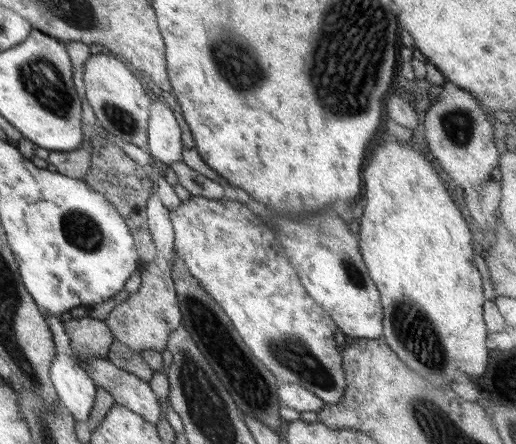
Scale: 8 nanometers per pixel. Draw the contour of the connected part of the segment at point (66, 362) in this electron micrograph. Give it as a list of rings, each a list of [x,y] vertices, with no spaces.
[[[42,313],[45,318],[47,327],[52,333],[52,340],[55,346],[55,355],[52,357],[49,368],[50,380],[52,381],[56,396],[60,403],[77,421],[88,421],[89,410],[95,401],[96,385],[93,380],[84,373],[83,369],[78,366],[77,357],[70,348],[68,335],[64,332],[64,325],[61,320],[51,317],[49,313]]]

